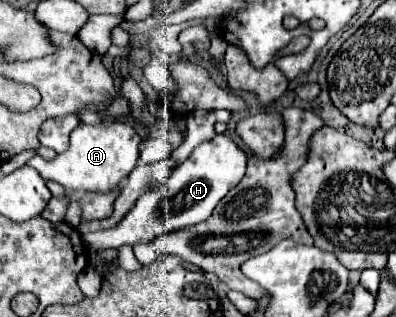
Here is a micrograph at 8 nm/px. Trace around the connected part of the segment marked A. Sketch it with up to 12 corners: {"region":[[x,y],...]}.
{"region":[[124,122],[80,124],[68,150],[28,164],[68,192],[114,190],[140,136]]}

